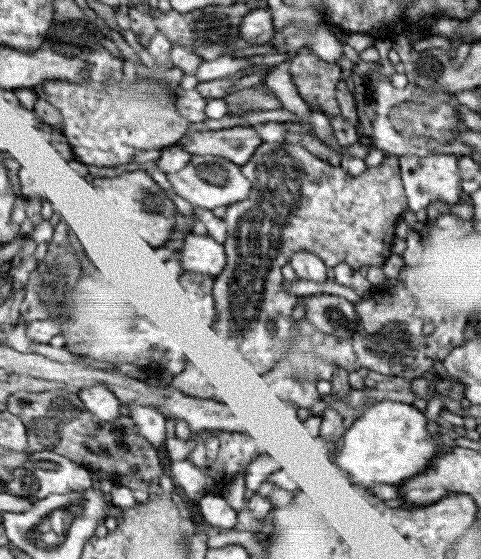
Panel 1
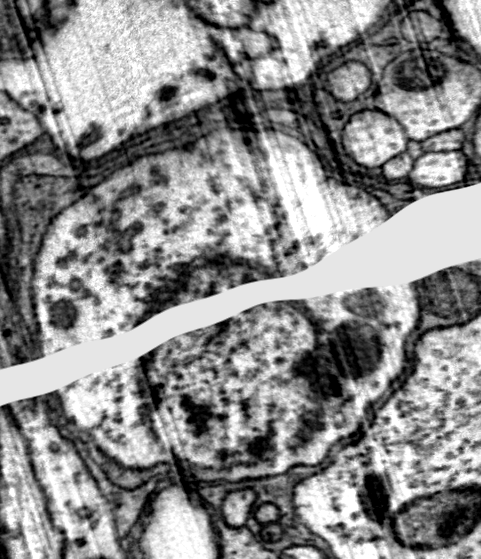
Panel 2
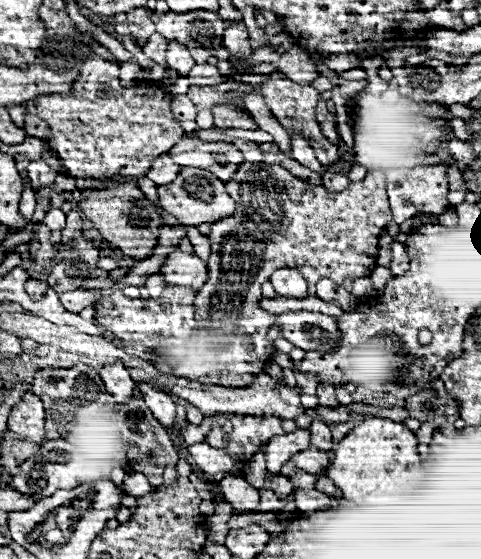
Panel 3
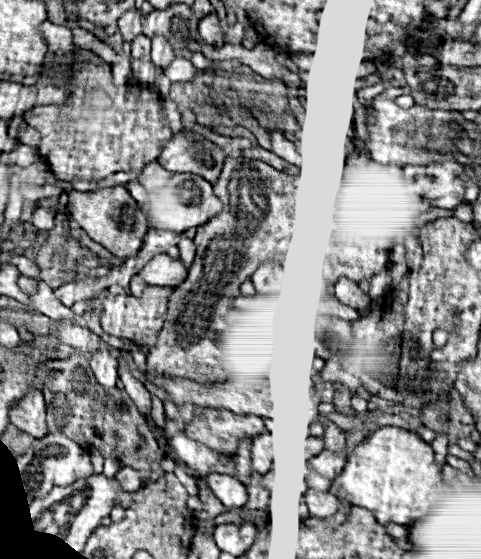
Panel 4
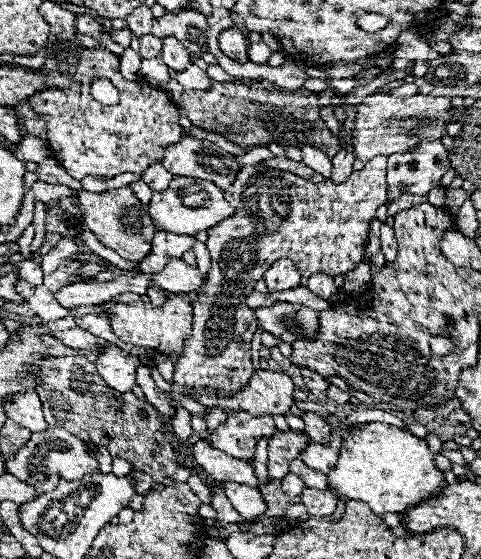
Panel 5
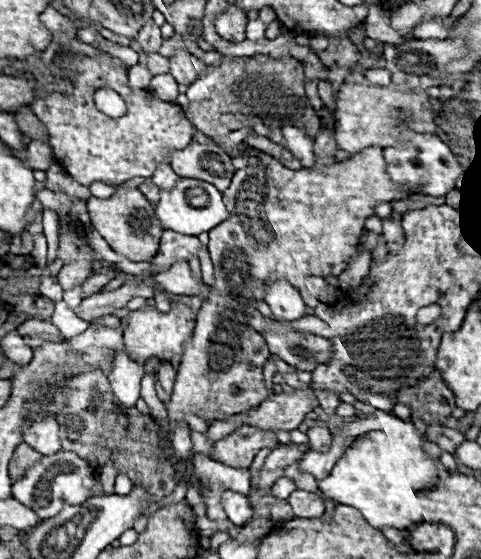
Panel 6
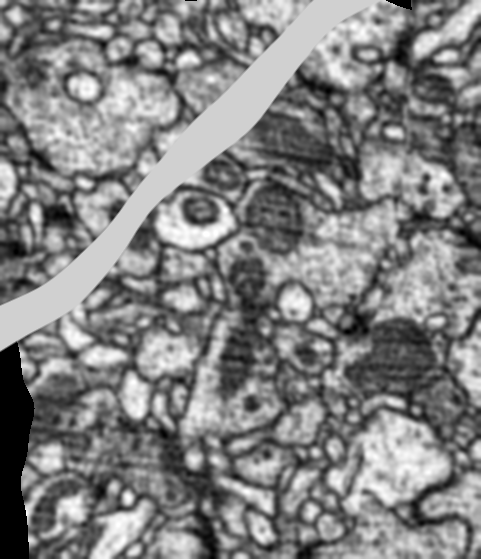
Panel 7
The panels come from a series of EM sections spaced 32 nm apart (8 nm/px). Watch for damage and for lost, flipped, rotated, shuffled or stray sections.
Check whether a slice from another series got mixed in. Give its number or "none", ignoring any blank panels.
2

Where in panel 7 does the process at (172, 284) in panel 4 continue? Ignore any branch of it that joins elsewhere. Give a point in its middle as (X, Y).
(186, 298)

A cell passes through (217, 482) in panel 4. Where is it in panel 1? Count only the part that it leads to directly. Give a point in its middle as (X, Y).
(213, 508)

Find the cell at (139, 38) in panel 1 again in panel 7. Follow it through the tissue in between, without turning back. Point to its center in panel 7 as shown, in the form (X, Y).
(131, 3)

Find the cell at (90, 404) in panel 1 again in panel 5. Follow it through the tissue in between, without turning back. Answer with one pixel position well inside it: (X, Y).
(116, 368)

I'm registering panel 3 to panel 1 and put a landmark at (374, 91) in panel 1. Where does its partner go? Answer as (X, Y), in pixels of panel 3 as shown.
(359, 109)

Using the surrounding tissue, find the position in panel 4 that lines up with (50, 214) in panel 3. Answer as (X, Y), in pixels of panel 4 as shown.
(37, 215)

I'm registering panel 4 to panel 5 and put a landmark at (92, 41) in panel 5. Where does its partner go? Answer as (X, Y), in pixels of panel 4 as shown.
(86, 53)

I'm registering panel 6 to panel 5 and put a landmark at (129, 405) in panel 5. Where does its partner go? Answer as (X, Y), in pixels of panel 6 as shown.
(133, 422)

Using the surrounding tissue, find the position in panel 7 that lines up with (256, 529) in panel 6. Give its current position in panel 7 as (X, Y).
(284, 555)

